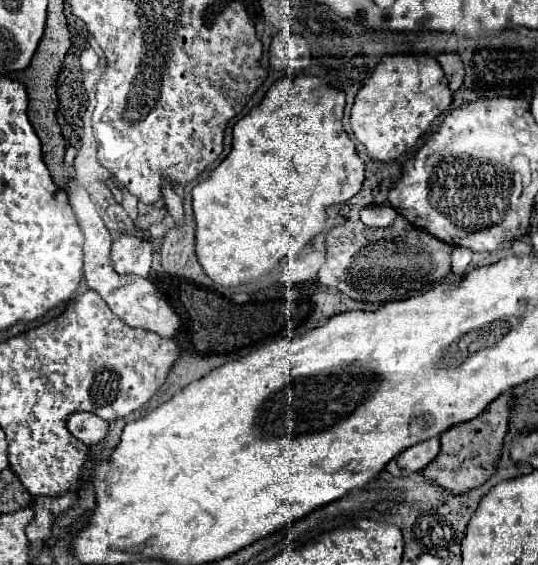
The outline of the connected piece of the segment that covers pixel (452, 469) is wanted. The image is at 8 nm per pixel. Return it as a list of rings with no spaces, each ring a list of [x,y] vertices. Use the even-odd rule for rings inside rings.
[[[503,394],[497,400],[493,400],[493,404],[489,404],[489,408],[479,418],[469,420],[465,424],[457,424],[457,426],[449,428],[449,432],[443,432],[441,434],[441,452],[429,466],[425,466],[423,474],[429,480],[443,486],[445,490],[449,490],[451,494],[461,494],[461,492],[467,492],[467,490],[483,484],[491,476],[495,462],[499,458],[499,452],[503,446],[503,436],[507,434],[509,418],[513,412],[511,400],[513,400],[513,394]]]

